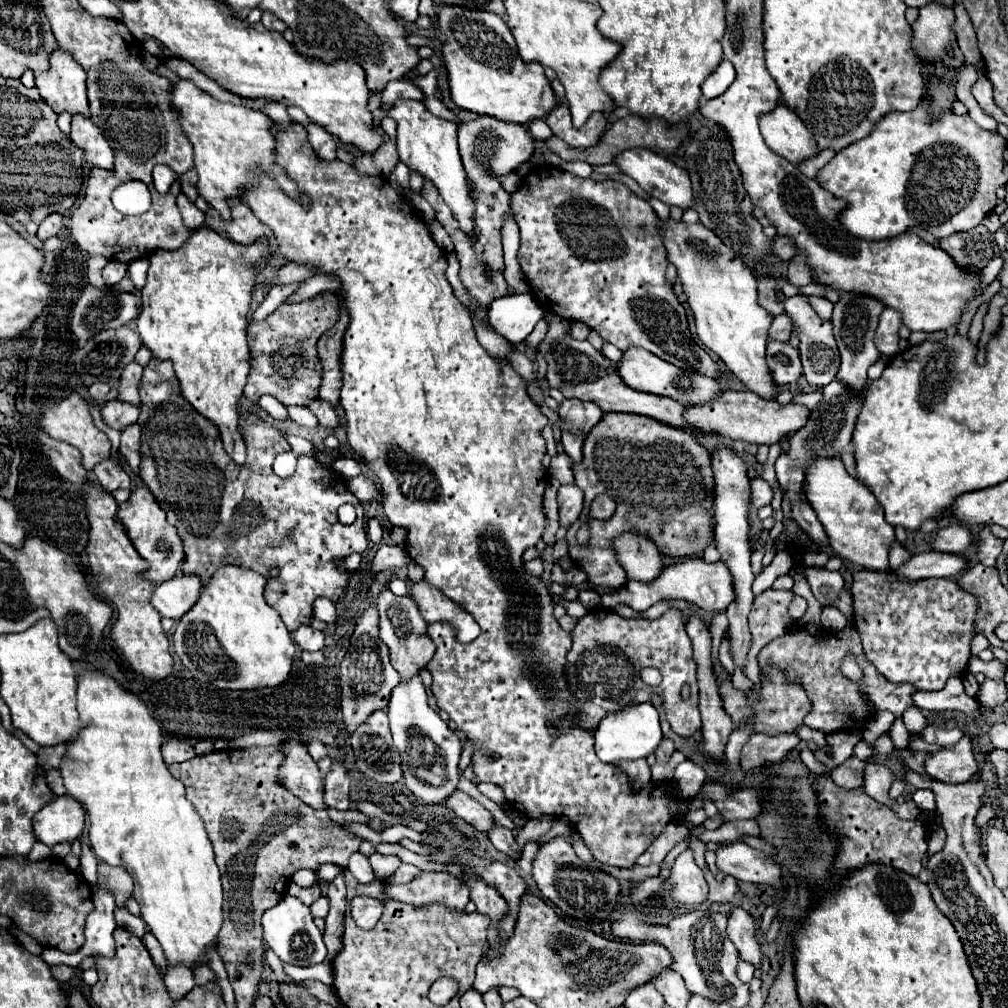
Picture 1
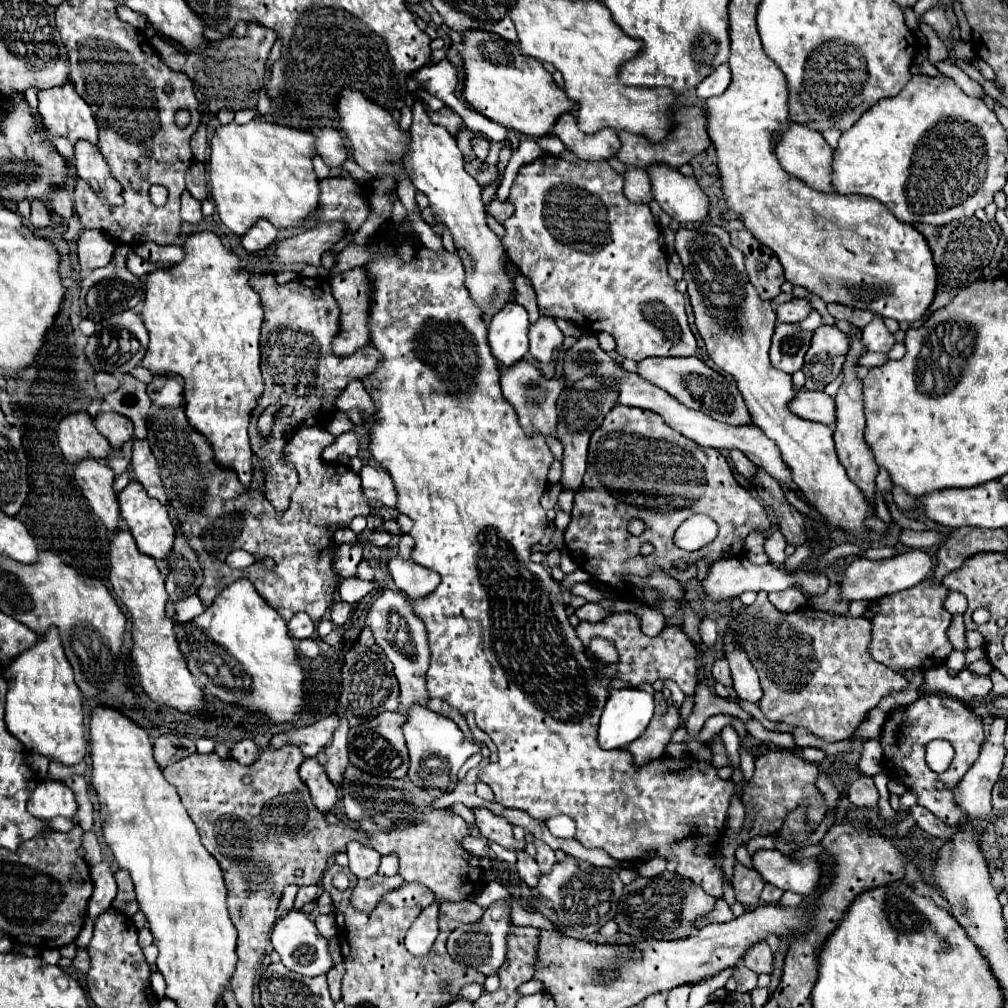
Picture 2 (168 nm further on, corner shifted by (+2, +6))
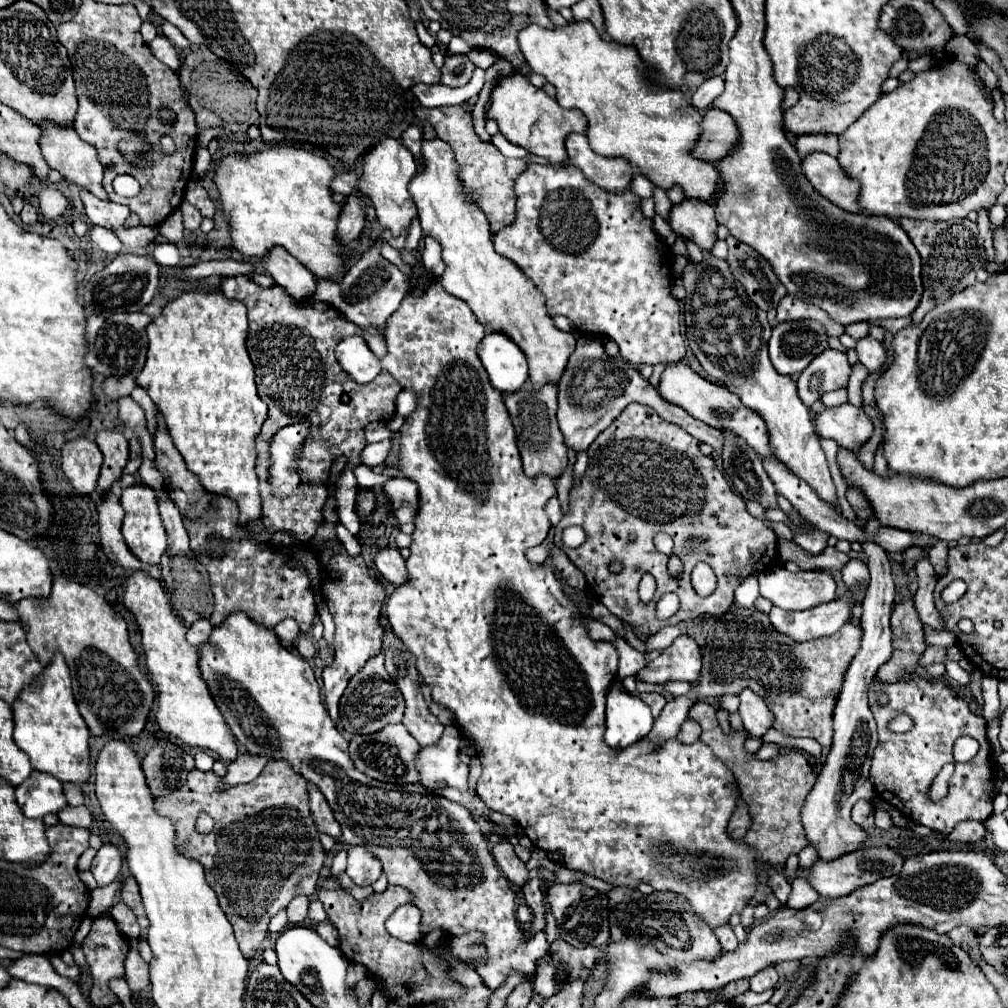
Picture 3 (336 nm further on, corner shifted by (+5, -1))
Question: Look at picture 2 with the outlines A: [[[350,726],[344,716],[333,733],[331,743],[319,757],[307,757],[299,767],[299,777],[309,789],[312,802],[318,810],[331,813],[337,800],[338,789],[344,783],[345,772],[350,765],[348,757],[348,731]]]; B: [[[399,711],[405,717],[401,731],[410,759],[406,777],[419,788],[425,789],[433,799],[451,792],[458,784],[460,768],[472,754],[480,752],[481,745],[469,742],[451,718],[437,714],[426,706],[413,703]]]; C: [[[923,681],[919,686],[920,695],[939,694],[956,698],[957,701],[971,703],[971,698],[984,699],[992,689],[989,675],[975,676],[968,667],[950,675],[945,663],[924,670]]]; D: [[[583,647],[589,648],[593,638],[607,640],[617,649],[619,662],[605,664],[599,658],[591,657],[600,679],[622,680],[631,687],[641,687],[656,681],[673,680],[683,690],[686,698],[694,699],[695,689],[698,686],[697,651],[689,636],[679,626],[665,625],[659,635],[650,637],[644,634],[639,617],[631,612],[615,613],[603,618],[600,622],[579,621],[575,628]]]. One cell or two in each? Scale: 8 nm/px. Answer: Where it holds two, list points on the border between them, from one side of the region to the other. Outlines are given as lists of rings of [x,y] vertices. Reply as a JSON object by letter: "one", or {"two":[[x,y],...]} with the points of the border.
{"A":{"two":[[320,757],[328,779],[338,788]]},"B":"one","C":"one","D":"one"}

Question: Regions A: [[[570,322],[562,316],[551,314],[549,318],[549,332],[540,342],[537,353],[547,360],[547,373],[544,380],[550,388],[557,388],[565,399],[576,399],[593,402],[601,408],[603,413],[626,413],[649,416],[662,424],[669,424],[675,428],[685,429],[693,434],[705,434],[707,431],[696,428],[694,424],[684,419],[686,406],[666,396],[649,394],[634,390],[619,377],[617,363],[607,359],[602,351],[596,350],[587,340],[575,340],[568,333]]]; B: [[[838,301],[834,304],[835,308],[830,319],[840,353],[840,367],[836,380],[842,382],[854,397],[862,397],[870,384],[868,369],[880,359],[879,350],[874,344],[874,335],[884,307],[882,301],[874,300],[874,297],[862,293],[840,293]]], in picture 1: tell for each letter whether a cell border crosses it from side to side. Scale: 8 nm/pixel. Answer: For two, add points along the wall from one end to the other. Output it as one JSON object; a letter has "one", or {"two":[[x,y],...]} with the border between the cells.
{"A":"one","B":"one"}

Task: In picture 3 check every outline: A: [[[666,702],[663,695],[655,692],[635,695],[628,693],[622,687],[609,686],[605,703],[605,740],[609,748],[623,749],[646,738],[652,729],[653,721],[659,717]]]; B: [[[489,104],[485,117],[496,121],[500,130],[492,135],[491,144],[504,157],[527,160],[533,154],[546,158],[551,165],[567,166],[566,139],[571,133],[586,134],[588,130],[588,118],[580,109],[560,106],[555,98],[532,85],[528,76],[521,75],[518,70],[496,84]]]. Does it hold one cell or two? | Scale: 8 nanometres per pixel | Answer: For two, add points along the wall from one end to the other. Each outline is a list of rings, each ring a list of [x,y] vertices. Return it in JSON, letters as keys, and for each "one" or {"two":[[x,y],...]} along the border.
{"A":{"two":[[637,695],[645,702],[654,718]]},"B":{"two":[[499,131],[513,144],[518,144],[531,153]]}}

